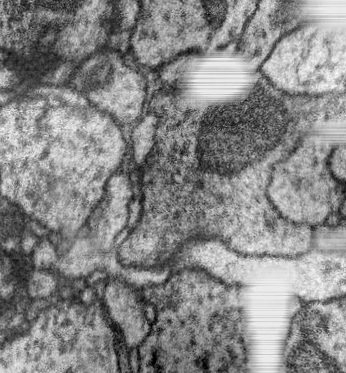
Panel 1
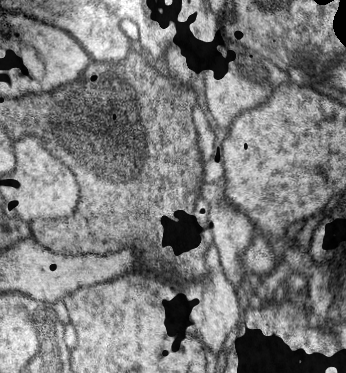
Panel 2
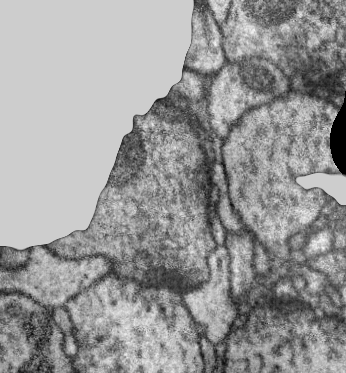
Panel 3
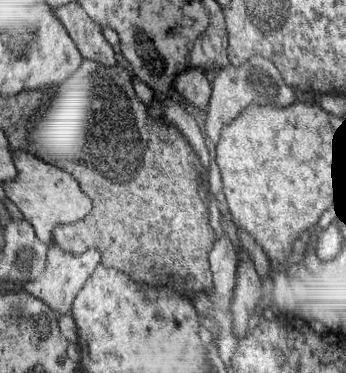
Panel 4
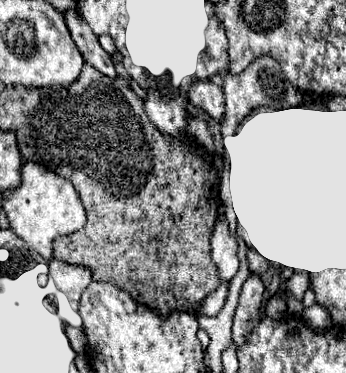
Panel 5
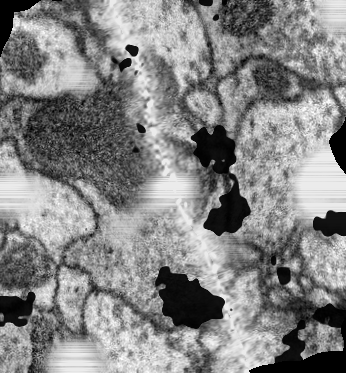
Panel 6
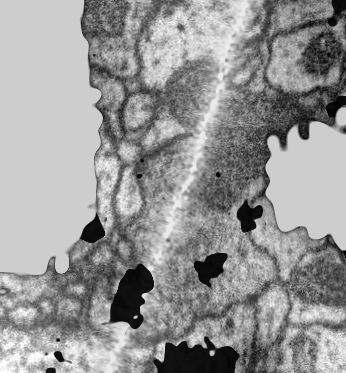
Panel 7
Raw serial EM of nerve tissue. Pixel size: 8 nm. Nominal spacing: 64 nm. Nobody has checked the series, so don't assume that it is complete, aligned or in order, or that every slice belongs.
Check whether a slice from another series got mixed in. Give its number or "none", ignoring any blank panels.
none

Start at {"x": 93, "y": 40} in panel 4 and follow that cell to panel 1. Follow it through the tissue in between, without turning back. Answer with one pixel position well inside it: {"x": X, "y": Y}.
{"x": 284, "y": 7}

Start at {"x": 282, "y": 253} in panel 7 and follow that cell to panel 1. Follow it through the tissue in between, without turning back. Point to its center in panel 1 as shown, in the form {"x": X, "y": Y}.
{"x": 303, "y": 190}

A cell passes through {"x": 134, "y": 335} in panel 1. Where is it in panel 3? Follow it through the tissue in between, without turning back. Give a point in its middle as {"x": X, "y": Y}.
{"x": 210, "y": 305}

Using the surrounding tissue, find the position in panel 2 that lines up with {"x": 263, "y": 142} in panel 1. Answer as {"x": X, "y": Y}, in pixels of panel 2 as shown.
{"x": 78, "y": 143}

